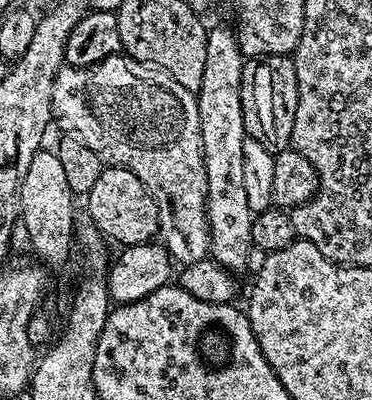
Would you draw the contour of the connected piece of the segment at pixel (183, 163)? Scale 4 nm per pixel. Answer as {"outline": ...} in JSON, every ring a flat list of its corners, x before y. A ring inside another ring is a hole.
{"outline":[[119,53,100,61,96,65,87,67,72,67,63,65,56,73,56,81,52,85,52,105,50,106,51,116,58,123,59,132,75,135,88,149,92,149,107,164,115,167,127,167,148,189,148,193,156,201,158,206,158,229,160,232,160,242,165,247,166,252,170,254,171,260,175,264,185,265,195,263,201,259,207,258,210,249,210,226,206,220,206,174,204,173,204,149,202,148,202,126,200,125,200,113,198,112,198,100,195,92,184,89,180,81,176,81,166,71,161,71,148,63,136,61,131,55]]}

